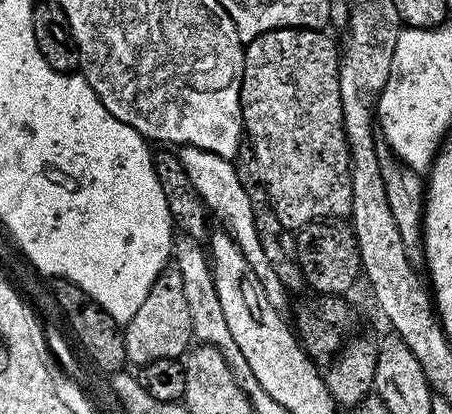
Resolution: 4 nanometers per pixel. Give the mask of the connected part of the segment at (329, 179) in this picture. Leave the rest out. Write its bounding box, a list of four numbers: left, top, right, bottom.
[241,27,351,231]

